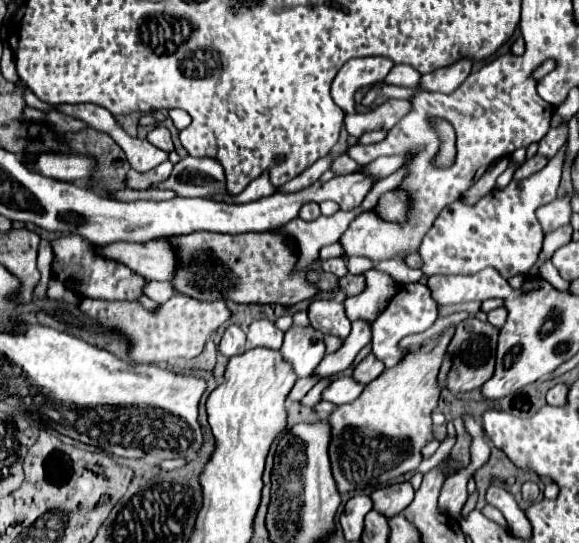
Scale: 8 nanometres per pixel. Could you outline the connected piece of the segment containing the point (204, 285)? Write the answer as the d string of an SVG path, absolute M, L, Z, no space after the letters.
M197 231L191 235L175 237L173 243L179 247L181 267L173 279L177 293L191 295L197 299L231 299L235 303L279 303L293 305L303 299L309 299L317 293L307 281L305 273L289 275L297 263L297 253L293 247L283 243L283 235L267 233L241 233L241 235L223 235Z

